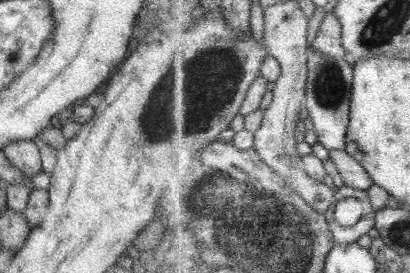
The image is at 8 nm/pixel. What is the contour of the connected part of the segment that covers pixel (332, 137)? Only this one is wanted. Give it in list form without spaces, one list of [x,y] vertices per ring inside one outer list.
[[[309,48],[309,75],[307,80],[307,100],[305,114],[313,122],[318,142],[329,150],[345,150],[346,131],[350,124],[350,111],[353,102],[353,78],[355,65],[344,59],[324,56],[322,52]]]

